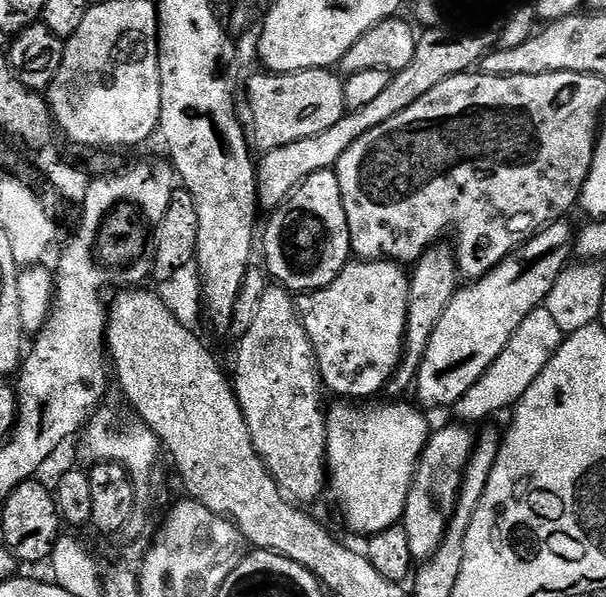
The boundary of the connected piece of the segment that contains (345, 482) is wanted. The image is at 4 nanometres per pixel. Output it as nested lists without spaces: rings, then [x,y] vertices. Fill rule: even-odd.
[[[389,401],[386,407],[369,407],[373,405],[337,405],[329,407],[325,421],[327,443],[325,458],[327,460],[327,479],[331,491],[337,494],[337,503],[341,506],[341,515],[345,523],[362,537],[377,535],[383,529],[398,526],[405,514],[405,502],[413,475],[417,472],[417,462],[425,444],[429,442],[431,426],[425,420],[426,412],[412,402]]]

